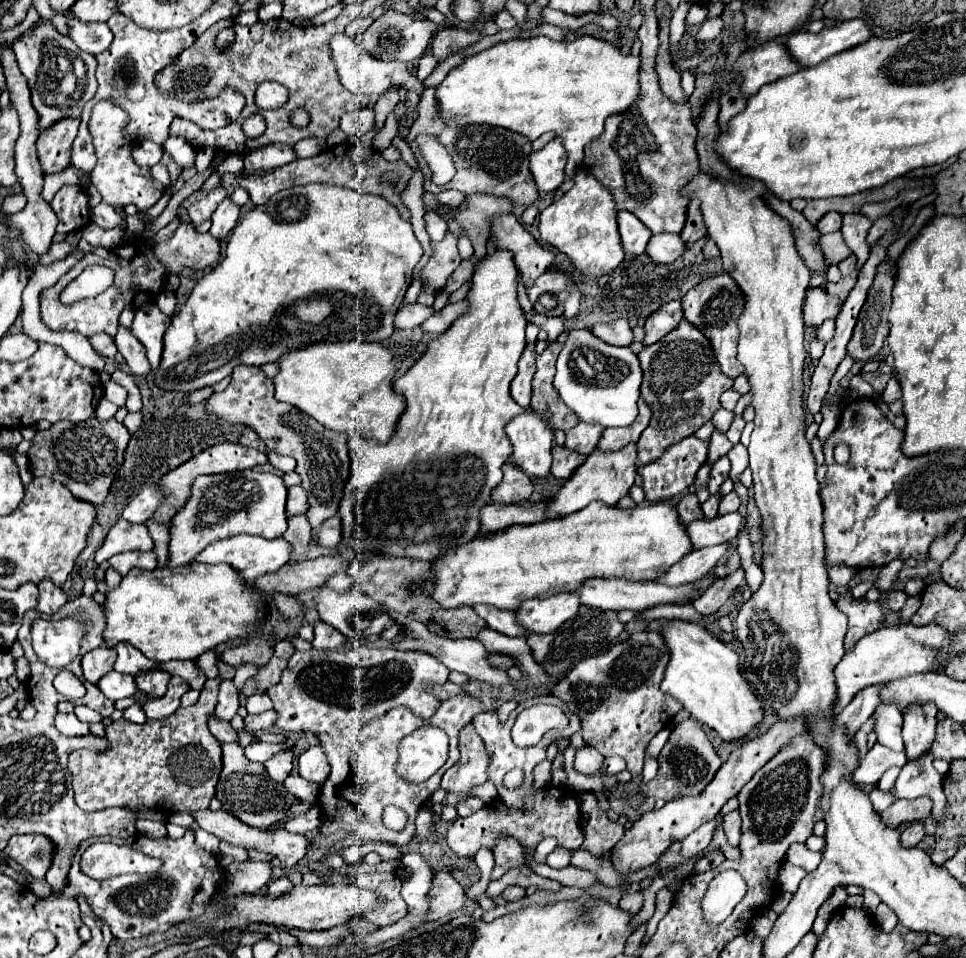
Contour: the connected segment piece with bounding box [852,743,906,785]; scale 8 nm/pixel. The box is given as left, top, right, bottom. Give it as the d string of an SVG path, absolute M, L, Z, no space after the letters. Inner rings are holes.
M880 743L874 745L874 749L870 749L864 757L864 761L860 763L860 767L852 773L852 780L862 785L876 785L880 781L880 777L884 775L884 771L888 771L890 767L904 767L906 765L906 755L904 753L896 753Z

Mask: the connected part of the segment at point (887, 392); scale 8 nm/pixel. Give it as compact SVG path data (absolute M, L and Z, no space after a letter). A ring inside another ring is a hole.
M892 377L892 379L888 381L888 385L886 385L882 397L884 397L886 403L892 403L892 401L896 401L896 399L902 397L902 389L900 389L900 383L898 383L896 377Z

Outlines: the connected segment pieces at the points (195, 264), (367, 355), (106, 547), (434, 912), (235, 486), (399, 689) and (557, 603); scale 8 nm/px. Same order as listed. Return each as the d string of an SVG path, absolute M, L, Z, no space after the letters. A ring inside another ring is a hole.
M182 221L180 227L174 231L174 235L168 241L156 243L154 245L154 253L160 259L160 263L164 263L164 267L168 267L168 273L184 273L186 269L190 271L204 271L208 267L212 267L218 259L220 259L220 241L216 237L212 237L210 233L196 233L194 225L190 221Z
M360 339L352 341L326 341L326 343L314 343L290 353L284 353L278 361L278 373L274 375L274 387L276 387L276 399L290 403L298 407L300 411L312 415L316 421L320 421L326 429L336 429L344 433L360 433L362 437L372 437L376 441L388 441L388 437L396 431L396 421L406 409L404 397L398 397L394 393L394 361L392 351L380 343L364 343Z
M118 519L110 527L102 547L94 553L94 561L100 565L102 561L110 559L116 553L152 551L152 549L154 549L154 541L152 541L146 525L136 525L136 523L128 523L124 519Z
M438 871L432 877L432 887L430 887L426 899L430 905L426 921L436 921L440 917L446 917L446 915L462 909L466 903L462 885L450 873L444 873L444 871Z
M254 469L234 471L224 475L202 475L192 485L192 497L184 511L176 513L170 531L170 563L180 567L192 563L192 557L216 541L216 537L232 537L232 533L260 535L266 539L282 537L286 531L286 485L282 477L272 473L258 473Z
M352 645L346 649L296 650L282 672L280 685L268 691L278 719L274 727L282 731L320 731L336 735L350 723L356 729L384 717L394 707L408 707L428 721L440 707L440 699L428 691L428 685L444 685L450 671L430 653L370 649Z
M560 593L546 599L526 599L516 611L516 623L530 633L554 633L580 607L576 593Z

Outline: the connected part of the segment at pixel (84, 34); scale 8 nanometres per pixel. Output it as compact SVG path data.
M70 11L62 13L70 23L70 39L74 39L84 51L90 55L98 55L106 51L112 43L112 31L106 23L82 23L70 15Z

